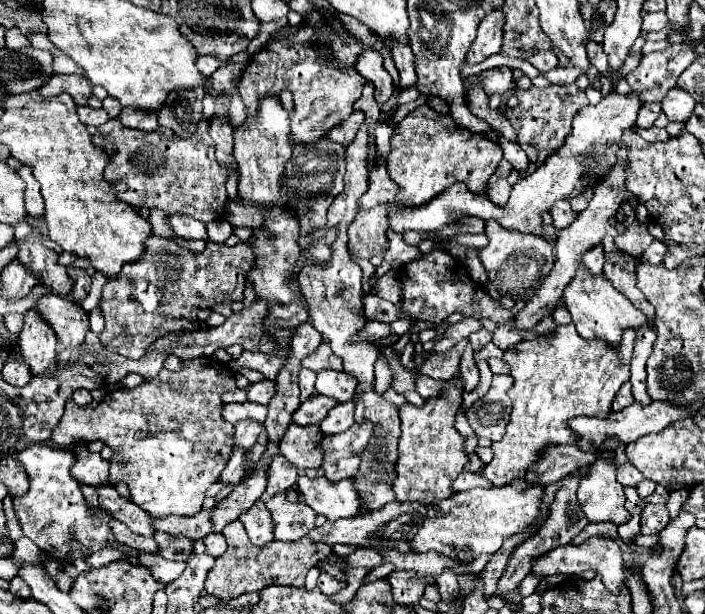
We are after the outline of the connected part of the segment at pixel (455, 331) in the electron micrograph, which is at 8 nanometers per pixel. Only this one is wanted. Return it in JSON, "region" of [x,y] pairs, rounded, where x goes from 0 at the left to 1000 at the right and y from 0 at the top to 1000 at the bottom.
{"region":[[[660,516],[660,520],[654,520],[651,526],[637,529],[634,539],[631,539],[631,546],[628,546],[628,552],[620,555],[617,572],[628,575],[628,572],[640,568],[643,562],[648,562],[648,559],[657,555],[657,552],[662,552],[671,539],[679,539],[682,533],[685,533],[682,523],[679,523],[679,520],[668,520],[668,516]]]}

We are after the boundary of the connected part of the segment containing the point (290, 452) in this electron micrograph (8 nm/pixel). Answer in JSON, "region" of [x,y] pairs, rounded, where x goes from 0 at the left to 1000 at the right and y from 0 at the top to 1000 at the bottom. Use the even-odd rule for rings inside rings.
{"region":[[[413,689],[396,721],[401,744],[424,764],[452,764],[455,735],[450,731],[458,715],[452,695],[421,695]]]}

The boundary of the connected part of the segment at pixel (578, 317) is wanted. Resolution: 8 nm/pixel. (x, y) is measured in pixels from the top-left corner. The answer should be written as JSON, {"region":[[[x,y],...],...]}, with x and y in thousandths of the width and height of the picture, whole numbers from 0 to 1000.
{"region":[[[824,432],[824,441],[818,441],[818,448],[813,451],[813,461],[807,461],[807,467],[801,467],[799,490],[801,490],[804,507],[810,510],[813,526],[827,552],[852,549],[861,562],[867,562],[872,568],[881,559],[884,539],[921,529],[921,520],[904,500],[898,500],[898,493],[887,480],[881,480],[861,454],[855,454],[855,448],[835,451],[835,441],[830,441],[830,432]]]}

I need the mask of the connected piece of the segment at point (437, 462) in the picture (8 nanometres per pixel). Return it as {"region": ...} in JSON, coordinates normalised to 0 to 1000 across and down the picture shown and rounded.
{"region":[[[628,643],[620,653],[606,653],[603,663],[589,663],[583,656],[574,656],[566,666],[566,679],[569,679],[566,748],[560,754],[560,780],[552,790],[555,800],[560,803],[560,816],[594,816],[594,819],[606,822],[606,819],[623,819],[626,813],[637,813],[637,806],[645,803],[640,796],[640,790],[657,767],[660,754],[665,751],[665,744],[660,738],[660,725],[657,725],[660,715],[643,695],[651,660],[654,660],[654,653],[631,653],[631,643]]]}

